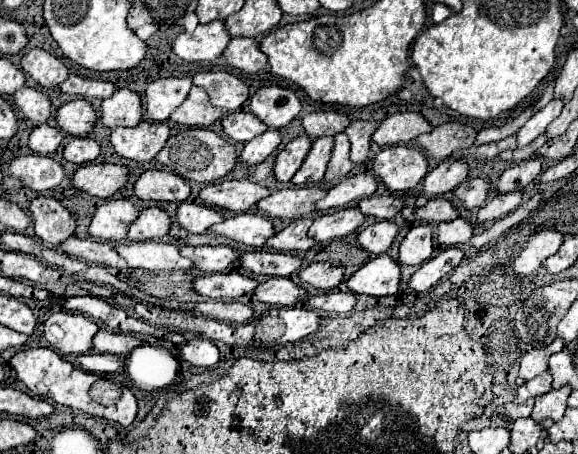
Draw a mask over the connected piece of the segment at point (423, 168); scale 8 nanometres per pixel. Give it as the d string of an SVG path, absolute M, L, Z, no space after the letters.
M391 146L381 150L373 162L375 176L391 192L407 192L413 190L429 172L427 156L409 146Z

